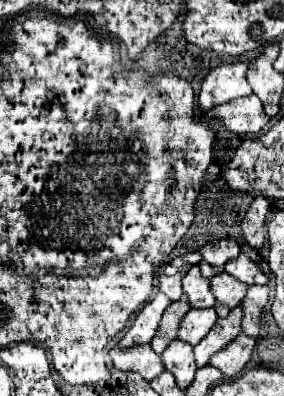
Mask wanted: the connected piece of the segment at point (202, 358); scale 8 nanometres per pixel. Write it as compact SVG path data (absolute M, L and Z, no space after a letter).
M219 324L193 348L193 352L195 352L195 360L197 360L197 366L201 368L201 366L207 366L207 362L209 362L209 358L217 352L217 350L221 350L223 346L219 346Z

